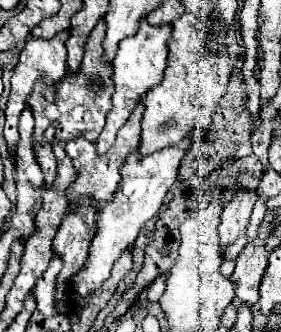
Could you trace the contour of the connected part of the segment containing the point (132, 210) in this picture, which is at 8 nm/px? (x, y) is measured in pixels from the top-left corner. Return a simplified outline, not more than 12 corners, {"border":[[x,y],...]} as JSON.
{"border":[[195,132],[151,156],[129,152],[97,214],[81,296],[109,278],[177,182]]}

